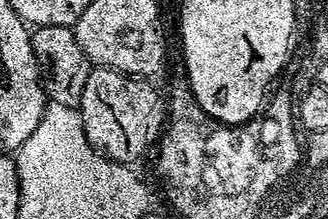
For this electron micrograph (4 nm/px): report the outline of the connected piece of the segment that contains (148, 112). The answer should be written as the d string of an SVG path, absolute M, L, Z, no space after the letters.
M94 66L86 77L79 106L85 132L95 150L118 163L132 164L158 142L167 118L167 103L150 80L124 75L110 67Z

